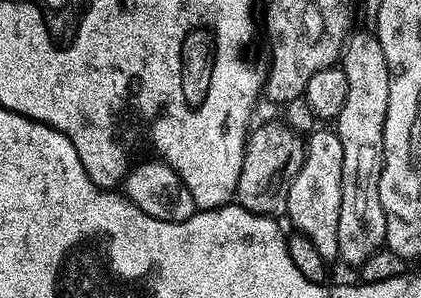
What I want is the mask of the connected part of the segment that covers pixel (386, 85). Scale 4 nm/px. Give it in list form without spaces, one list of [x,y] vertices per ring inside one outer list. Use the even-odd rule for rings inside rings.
[[[371,30],[349,34],[342,52],[342,66],[346,73],[346,103],[342,113],[334,121],[336,135],[342,141],[342,209],[338,213],[338,253],[352,269],[359,268],[376,251],[385,246],[386,213],[382,209],[382,197],[378,197],[378,181],[384,164],[384,126],[386,105],[390,97],[390,77],[382,45]]]

